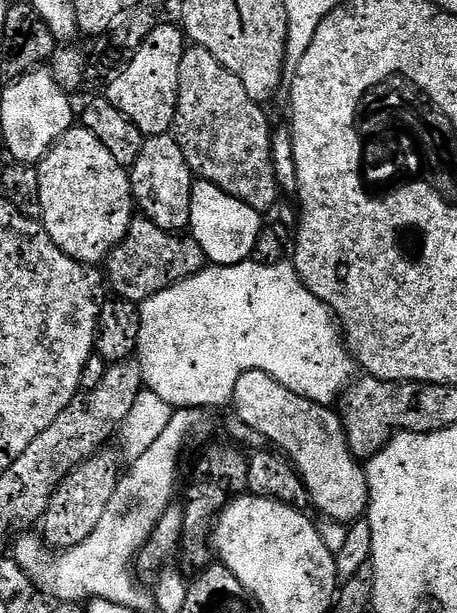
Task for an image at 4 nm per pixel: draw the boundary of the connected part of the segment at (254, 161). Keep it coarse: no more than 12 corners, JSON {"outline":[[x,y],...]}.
{"outline":[[189,47],[176,134],[183,163],[249,209],[280,188],[265,109]]}

